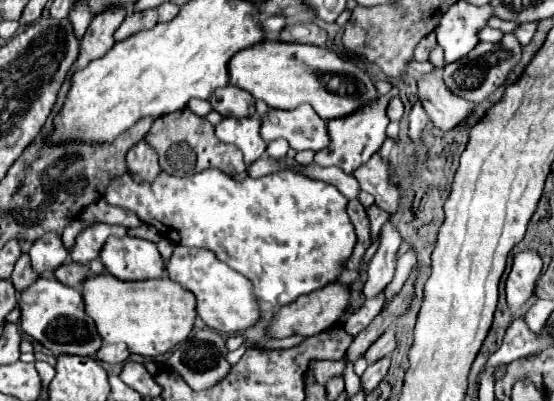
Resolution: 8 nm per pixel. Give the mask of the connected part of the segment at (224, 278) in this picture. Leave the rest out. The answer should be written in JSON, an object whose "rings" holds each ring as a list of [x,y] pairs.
{"rings":[[[176,245],[172,259],[166,263],[166,273],[172,281],[196,295],[200,319],[220,335],[240,335],[256,325],[262,315],[260,301],[252,295],[252,281],[238,271],[232,271],[226,263],[220,263],[220,259],[208,249]]]}

